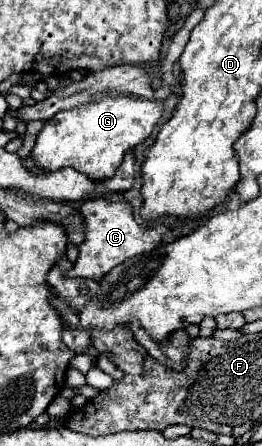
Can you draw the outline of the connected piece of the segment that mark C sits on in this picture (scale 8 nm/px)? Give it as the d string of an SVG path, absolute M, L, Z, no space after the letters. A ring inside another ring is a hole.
M88 199L82 203L80 213L86 221L86 239L78 247L80 255L74 267L68 271L68 277L88 277L88 279L102 279L112 267L120 265L122 261L146 253L160 245L162 237L168 233L166 225L144 227L138 225L132 215L132 205L128 201L106 201L106 199Z

